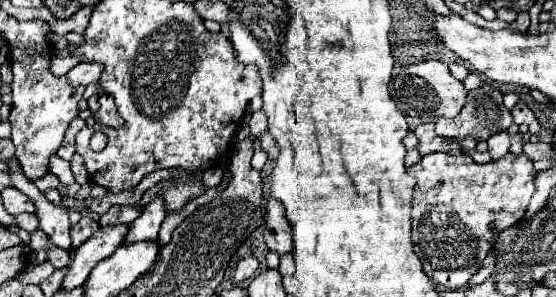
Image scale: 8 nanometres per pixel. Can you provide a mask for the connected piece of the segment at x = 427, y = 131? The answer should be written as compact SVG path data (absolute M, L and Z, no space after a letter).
M428 122L428 124L420 124L416 130L414 130L416 138L418 138L418 152L422 156L426 154L432 154L432 152L446 152L446 154L462 154L462 146L460 142L456 140L450 140L450 138L440 138L434 130L434 124Z

